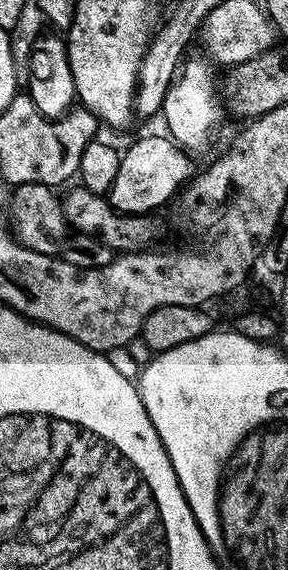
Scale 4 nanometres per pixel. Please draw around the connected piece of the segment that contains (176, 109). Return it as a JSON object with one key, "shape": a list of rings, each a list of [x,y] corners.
{"shape":[[[187,59],[182,62],[181,72],[171,82],[161,110],[161,117],[167,120],[166,132],[171,140],[192,154],[201,152],[210,143],[211,132],[214,131],[215,125],[223,121],[223,109],[225,113],[224,102],[217,90],[217,77],[215,81],[215,73],[211,70],[212,62],[207,59],[202,60]]]}

